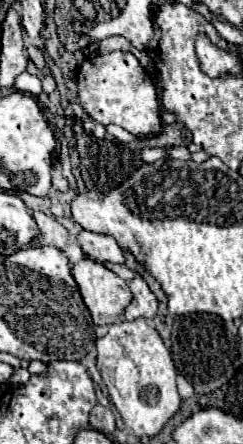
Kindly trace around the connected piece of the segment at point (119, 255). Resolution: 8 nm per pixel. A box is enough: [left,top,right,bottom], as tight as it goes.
[79,231,125,263]

